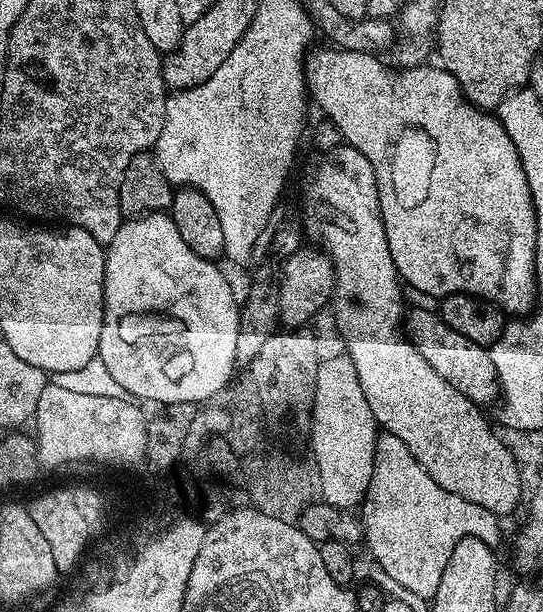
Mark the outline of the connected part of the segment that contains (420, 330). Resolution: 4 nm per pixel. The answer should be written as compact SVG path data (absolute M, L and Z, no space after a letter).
M415 307L412 311L410 308L406 312L406 338L410 339L417 353L421 353L425 361L429 361L429 369L433 369L445 381L449 381L449 385L453 385L457 393L461 393L476 405L491 403L494 399L496 402L501 392L497 369L493 369L493 357L490 350L469 341L469 337L461 337L457 329L449 329L449 325L445 325L442 315L434 310L431 311L426 311L423 307Z

